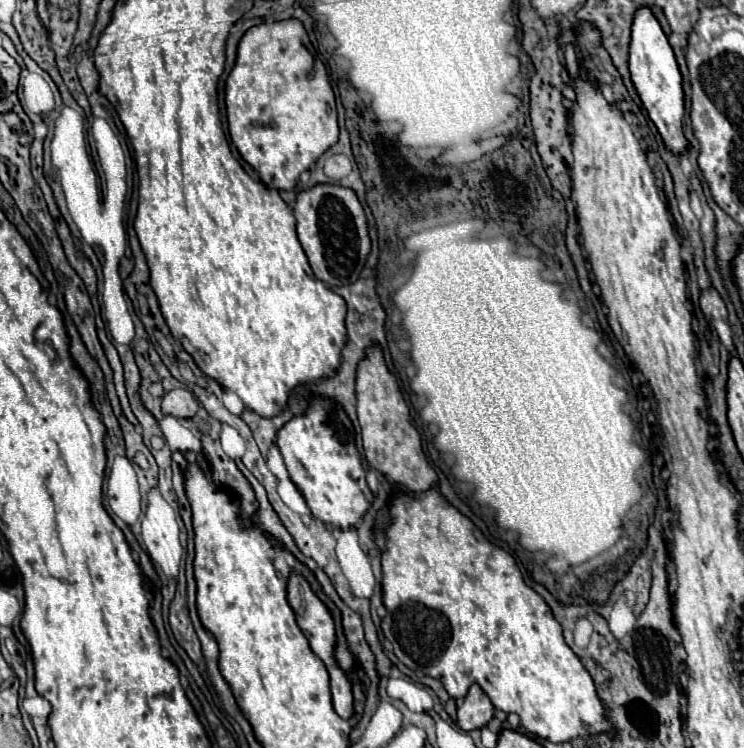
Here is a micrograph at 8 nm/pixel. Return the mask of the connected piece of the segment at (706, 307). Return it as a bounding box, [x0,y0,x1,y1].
[700,288,728,320]

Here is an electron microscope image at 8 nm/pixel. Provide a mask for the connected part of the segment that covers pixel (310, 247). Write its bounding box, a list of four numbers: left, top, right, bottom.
[294,184,370,286]

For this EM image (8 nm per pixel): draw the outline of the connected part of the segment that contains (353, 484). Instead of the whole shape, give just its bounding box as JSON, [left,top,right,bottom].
[276,396,374,528]

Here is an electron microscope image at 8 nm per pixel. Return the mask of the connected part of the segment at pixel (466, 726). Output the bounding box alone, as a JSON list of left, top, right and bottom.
[458,684,494,732]

